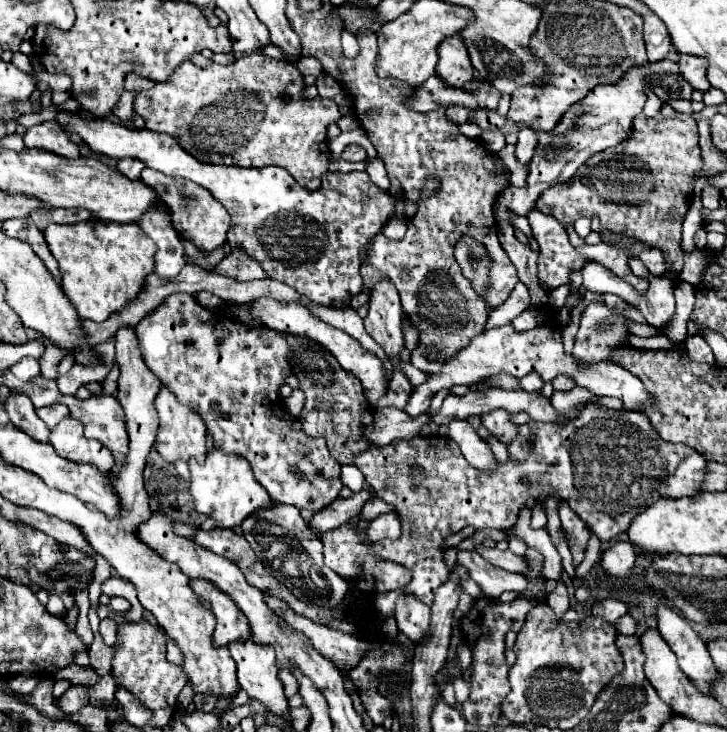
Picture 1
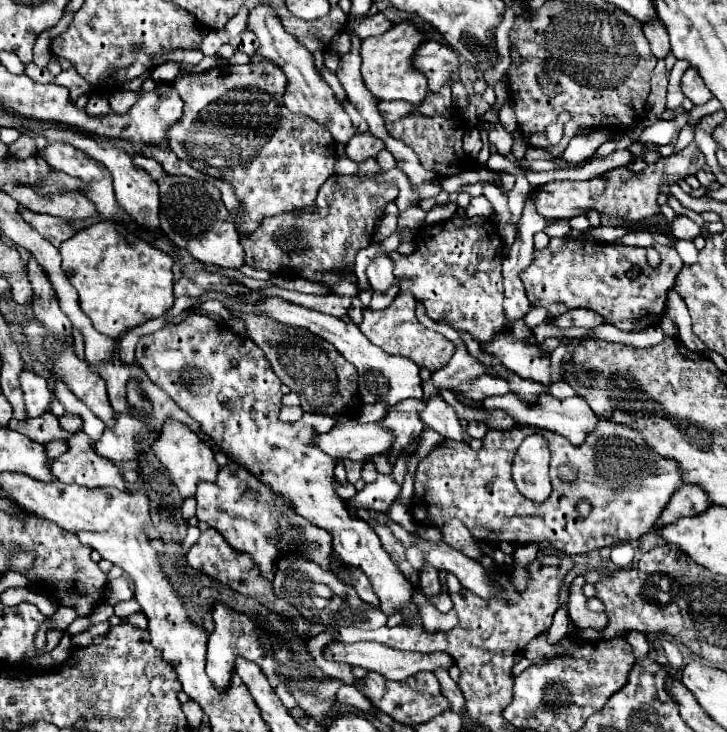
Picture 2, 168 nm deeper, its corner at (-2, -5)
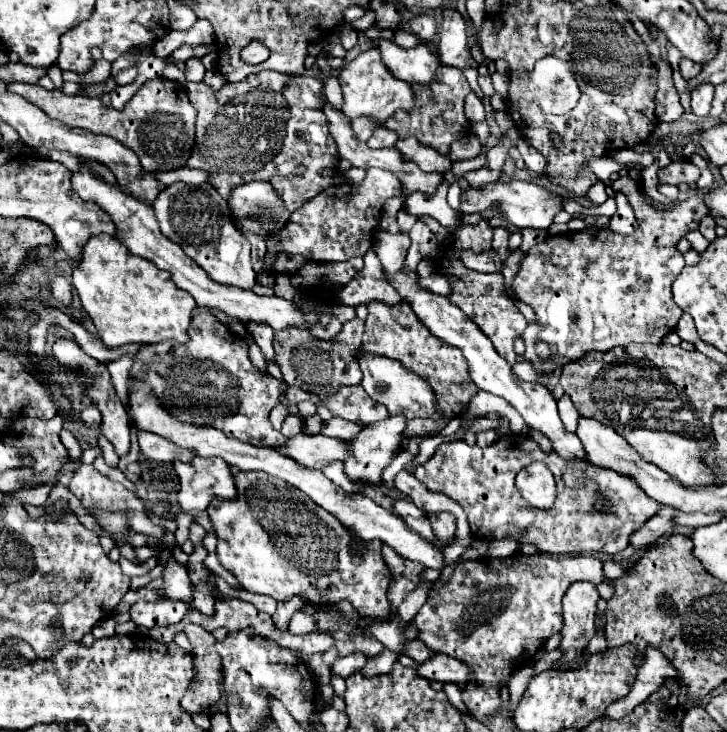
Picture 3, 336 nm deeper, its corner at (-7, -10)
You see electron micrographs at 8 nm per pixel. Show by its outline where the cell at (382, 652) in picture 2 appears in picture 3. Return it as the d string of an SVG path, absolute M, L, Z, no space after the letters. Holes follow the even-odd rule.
M434 654L426 662L418 664L416 672L428 680L456 682L460 688L464 688L464 682L468 682L468 668L464 668L460 660L454 660L446 654Z

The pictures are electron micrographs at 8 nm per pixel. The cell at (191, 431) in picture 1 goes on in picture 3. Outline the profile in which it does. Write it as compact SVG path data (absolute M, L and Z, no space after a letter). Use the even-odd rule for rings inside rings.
M194 456L190 462L176 460L174 470L180 478L178 504L184 512L206 510L214 496L218 498L236 496L230 466L222 458Z

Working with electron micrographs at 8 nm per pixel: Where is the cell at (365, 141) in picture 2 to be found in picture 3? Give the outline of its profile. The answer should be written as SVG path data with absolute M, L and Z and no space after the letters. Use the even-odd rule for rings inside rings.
M380 126L380 130L376 130L376 134L372 134L372 138L366 142L370 148L390 148L398 142L398 136L390 130L386 130L384 126Z

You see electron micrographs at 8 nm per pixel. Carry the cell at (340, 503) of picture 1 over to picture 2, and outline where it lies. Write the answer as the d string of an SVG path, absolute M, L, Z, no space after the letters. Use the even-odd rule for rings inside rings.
M401 455L389 475L379 475L373 483L365 485L355 495L355 499L349 501L351 515L355 515L357 507L367 507L367 509L375 509L375 511L389 511L389 507L399 499L399 493L401 493L401 483L407 473L405 461L407 461L407 455Z

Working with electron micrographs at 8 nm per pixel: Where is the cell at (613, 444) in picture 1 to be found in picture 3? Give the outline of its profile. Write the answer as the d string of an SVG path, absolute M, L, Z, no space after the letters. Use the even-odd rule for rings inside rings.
M526 434L502 436L486 448L468 446L464 440L444 442L436 448L434 456L428 462L418 466L418 480L430 492L440 492L464 508L474 538L494 542L510 534L520 544L534 544L542 554L552 554L552 556L560 554L576 556L582 552L618 554L626 546L630 546L630 536L660 510L660 502L648 498L648 494L640 490L634 478L616 474L614 470L608 468L592 466L590 462L580 458L566 460L554 450L544 452ZM534 460L546 462L556 476L558 500L552 512L528 506L514 486L516 472L520 472L524 466L528 466L528 462ZM570 462L580 462L584 472L588 474L586 484L580 490L570 490L560 480L562 470ZM598 498L608 500L602 512L596 512L592 508Z

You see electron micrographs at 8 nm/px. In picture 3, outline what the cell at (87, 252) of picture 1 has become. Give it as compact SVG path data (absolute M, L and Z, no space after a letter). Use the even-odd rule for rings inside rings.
M92 236L86 242L82 260L72 266L72 284L78 290L82 308L88 312L88 316L92 316L92 322L108 348L118 348L130 342L154 344L162 340L188 340L186 330L190 326L190 312L196 306L196 302L192 302L192 296L186 290L180 290L168 272L160 270L146 258L128 254L128 250L124 250L124 246L120 246L120 242L116 242L112 236Z

